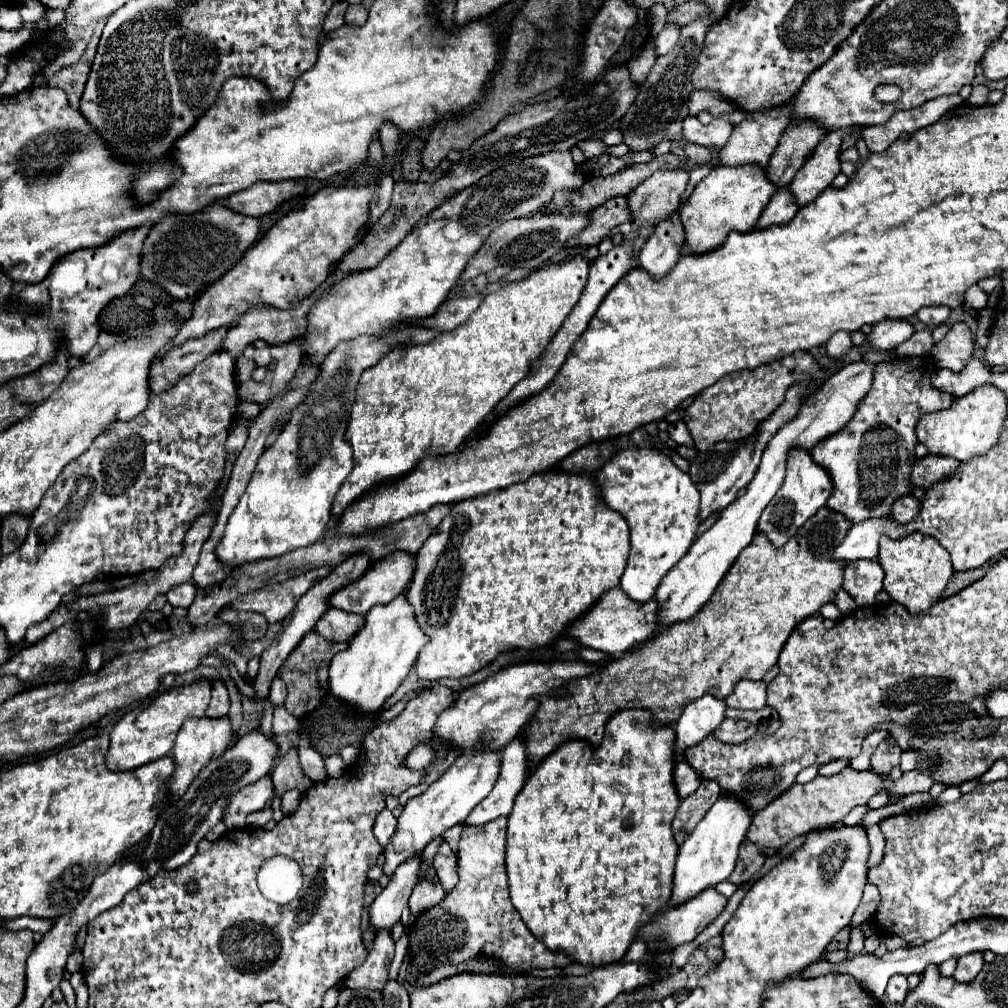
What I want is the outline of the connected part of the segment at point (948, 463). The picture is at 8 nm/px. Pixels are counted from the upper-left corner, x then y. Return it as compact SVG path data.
M927 456L921 458L913 464L913 472L911 472L911 480L915 486L923 486L927 480L927 488L931 488L933 484L937 484L941 478L949 478L957 468L959 468L959 460L953 458L945 458L945 456Z

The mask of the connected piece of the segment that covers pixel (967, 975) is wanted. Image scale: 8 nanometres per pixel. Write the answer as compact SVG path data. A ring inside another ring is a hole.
M975 952L969 956L961 956L961 960L957 960L957 968L953 972L953 980L967 984L971 980L975 980L975 976L981 972L983 968L983 954Z

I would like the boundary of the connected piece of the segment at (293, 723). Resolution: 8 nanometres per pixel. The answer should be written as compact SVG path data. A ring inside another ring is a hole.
M277 706L273 712L273 728L277 734L287 734L287 732L297 732L301 722L293 716L289 716L289 712L283 706Z

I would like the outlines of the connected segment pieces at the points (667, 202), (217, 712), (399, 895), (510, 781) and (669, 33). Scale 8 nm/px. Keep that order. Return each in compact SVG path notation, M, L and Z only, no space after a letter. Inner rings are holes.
M683 168L657 170L649 180L643 180L627 196L627 208L633 224L655 226L675 214L687 182L689 174Z
M213 680L213 698L211 698L211 718L227 716L229 712L229 694L221 680Z
M421 856L403 862L389 880L387 888L383 888L383 892L369 906L369 926L375 934L381 930L391 930L401 920L401 912L407 906L411 890L417 882L419 864Z
M519 736L501 750L501 776L493 786L491 794L473 808L473 812L465 818L465 826L479 826L499 816L509 816L513 808L515 796L521 792L527 780L527 760L525 746Z
M667 24L667 26L665 26L665 28L663 28L655 38L653 38L657 56L667 54L667 52L677 44L677 38L679 38L679 28L675 28L675 26Z

